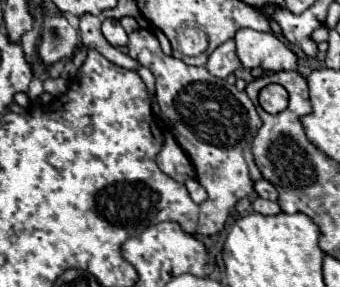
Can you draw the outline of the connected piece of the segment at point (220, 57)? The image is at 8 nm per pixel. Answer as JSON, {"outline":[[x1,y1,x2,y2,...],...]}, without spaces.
{"outline":[[228,39,226,43,222,43,208,59,206,69,214,75,214,77,222,77,226,79,230,73,234,73,240,67,240,59,236,57,236,43,234,39]]}

